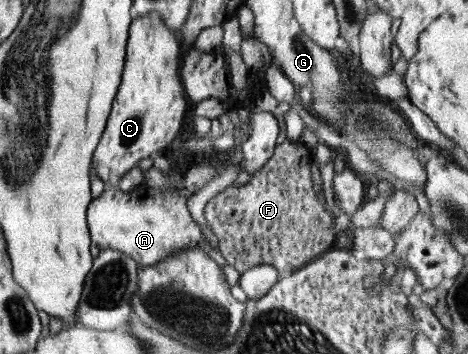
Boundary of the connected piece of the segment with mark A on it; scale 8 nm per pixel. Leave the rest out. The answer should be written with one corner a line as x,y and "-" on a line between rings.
144,183
130,192
122,192
118,187
107,187
99,197
92,199
87,207
87,224
91,241
97,243
100,250
116,250
125,253
140,266
154,265
180,250
200,246
203,252
223,268
228,262
222,257
220,249
210,246
210,242
202,234
200,226
194,221
186,206
187,199
178,190
150,188

